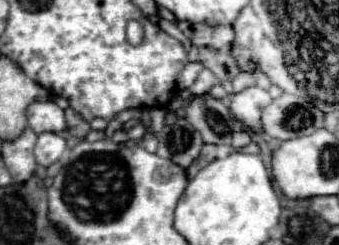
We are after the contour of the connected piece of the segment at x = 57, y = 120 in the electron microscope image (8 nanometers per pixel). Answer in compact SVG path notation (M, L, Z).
M50 100L32 102L32 106L28 106L28 126L32 126L32 130L36 130L36 134L68 130L64 110L58 108Z

